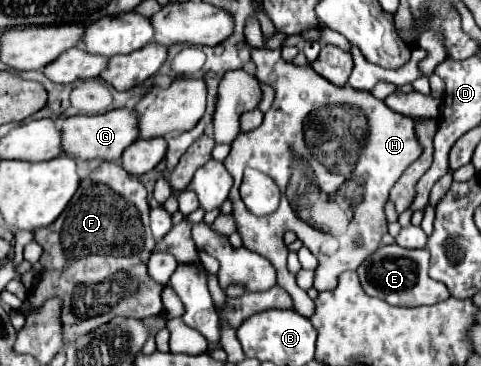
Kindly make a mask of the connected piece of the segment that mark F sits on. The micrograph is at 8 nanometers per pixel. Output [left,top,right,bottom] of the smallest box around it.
[27,162,163,346]

